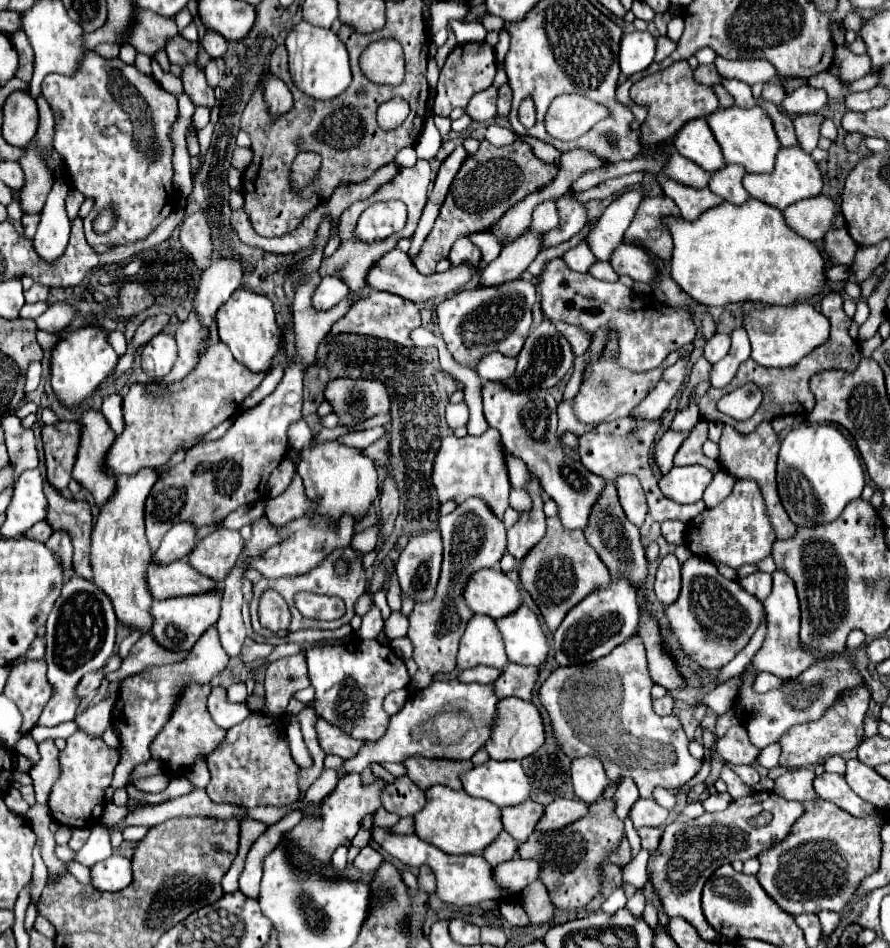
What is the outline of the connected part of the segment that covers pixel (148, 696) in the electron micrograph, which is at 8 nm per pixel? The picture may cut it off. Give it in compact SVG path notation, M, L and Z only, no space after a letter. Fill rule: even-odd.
M210 626L210 630L206 630L200 636L200 642L196 642L196 646L190 650L190 656L184 662L166 664L166 666L148 666L142 672L124 678L116 706L112 710L112 726L114 730L120 732L120 748L118 748L120 762L114 770L112 788L126 786L134 766L150 760L148 746L156 738L164 722L168 720L182 686L186 686L188 682L210 682L212 676L222 672L226 664L228 664L228 654L220 646L218 630ZM116 712L118 712L118 722L116 722Z

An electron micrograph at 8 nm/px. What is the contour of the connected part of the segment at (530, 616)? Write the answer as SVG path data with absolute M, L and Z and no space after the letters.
M528 606L496 620L496 628L504 638L504 648L510 662L540 666L548 654L548 642L536 614Z

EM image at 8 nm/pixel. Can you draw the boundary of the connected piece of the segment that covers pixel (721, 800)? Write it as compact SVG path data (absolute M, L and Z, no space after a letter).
M726 792L726 794L712 794L708 796L702 806L706 812L716 812L716 810L724 810L728 804L732 802L732 796Z

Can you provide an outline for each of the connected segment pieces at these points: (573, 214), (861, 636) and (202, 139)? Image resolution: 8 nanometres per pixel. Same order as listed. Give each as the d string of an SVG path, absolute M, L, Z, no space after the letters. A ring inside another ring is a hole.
M562 196L556 200L560 224L542 236L542 248L558 246L566 240L570 240L574 234L578 234L586 224L586 210L580 202L572 200L570 196Z
M853 630L853 632L848 635L846 642L847 652L852 652L865 644L865 634L859 631L861 630Z
M210 121L203 129L197 131L197 138L200 146L200 166L195 171L195 175L197 175L201 170L201 165L203 164L204 157L208 152L211 143L211 137L214 131L214 124Z

